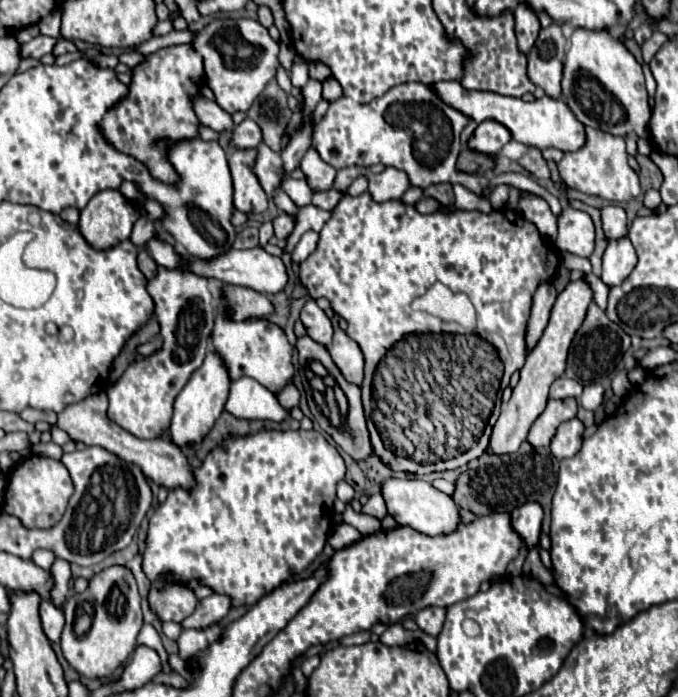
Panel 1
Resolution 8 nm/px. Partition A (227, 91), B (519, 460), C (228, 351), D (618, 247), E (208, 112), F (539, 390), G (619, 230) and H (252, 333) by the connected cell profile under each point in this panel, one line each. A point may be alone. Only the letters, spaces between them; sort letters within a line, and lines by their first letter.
A
B
C H
D
E
F
G

